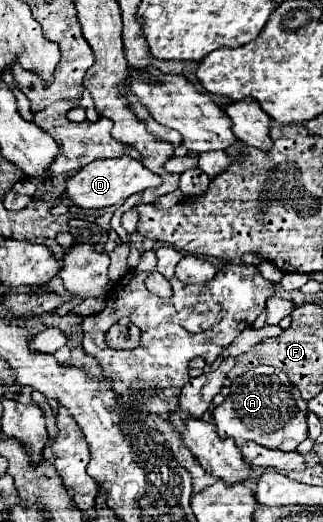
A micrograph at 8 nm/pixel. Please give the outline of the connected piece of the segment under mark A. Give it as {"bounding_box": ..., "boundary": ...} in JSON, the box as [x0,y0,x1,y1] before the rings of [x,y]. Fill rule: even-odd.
{"bounding_box":[213,365,307,451],"boundary":[[[263,365],[257,371],[247,371],[237,379],[229,397],[225,397],[225,401],[215,407],[213,423],[217,425],[217,433],[221,437],[231,437],[237,445],[255,441],[267,449],[295,451],[297,445],[307,439],[307,403],[301,399],[297,387],[291,387],[283,371]],[[259,371],[269,371],[269,375]]]}

